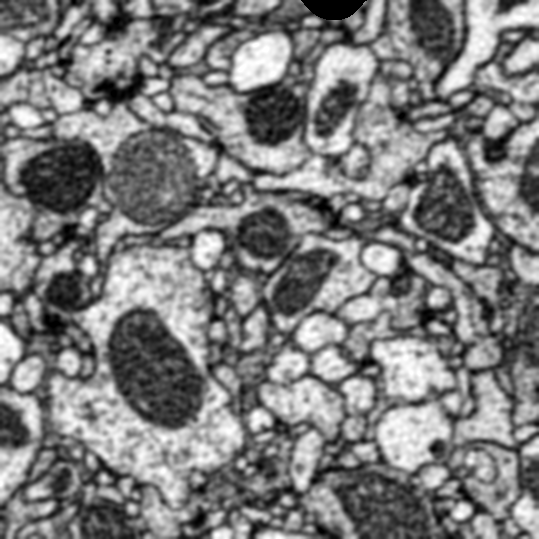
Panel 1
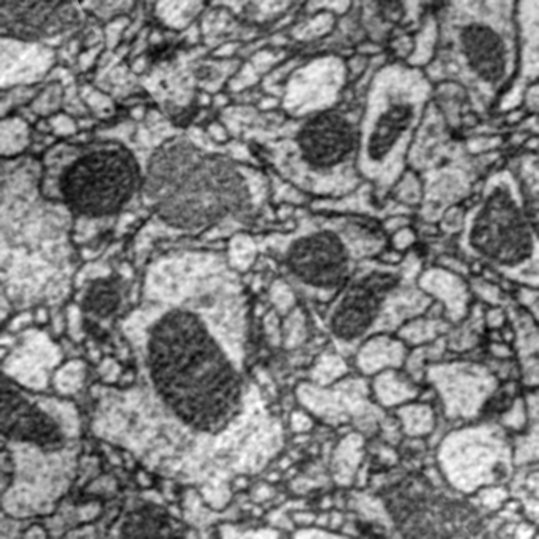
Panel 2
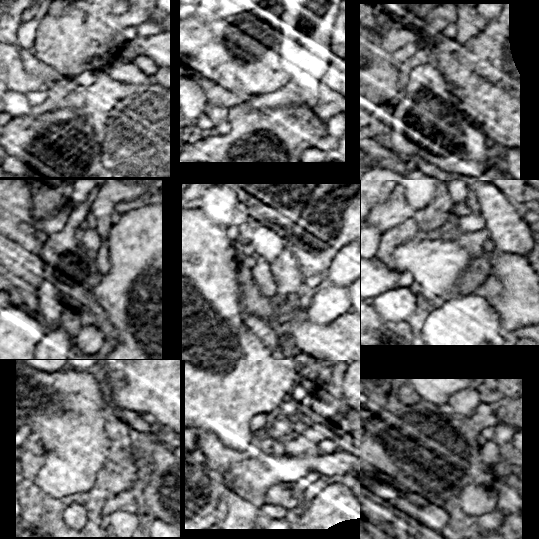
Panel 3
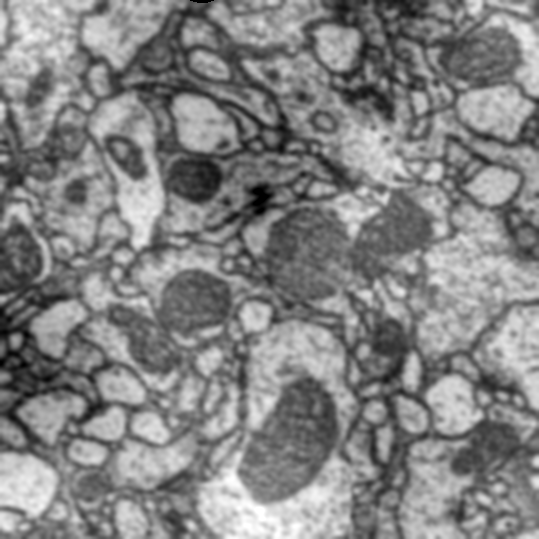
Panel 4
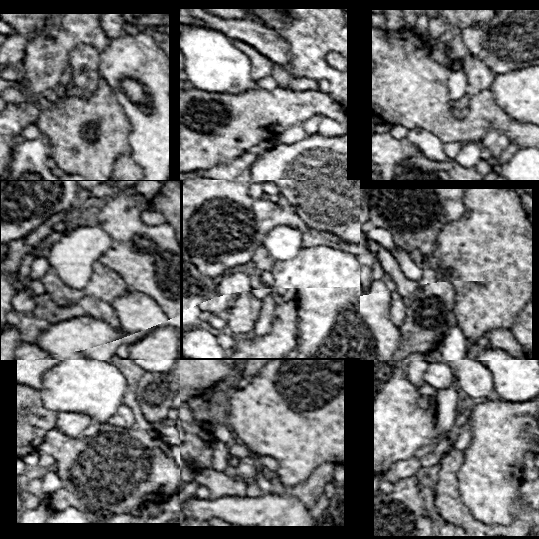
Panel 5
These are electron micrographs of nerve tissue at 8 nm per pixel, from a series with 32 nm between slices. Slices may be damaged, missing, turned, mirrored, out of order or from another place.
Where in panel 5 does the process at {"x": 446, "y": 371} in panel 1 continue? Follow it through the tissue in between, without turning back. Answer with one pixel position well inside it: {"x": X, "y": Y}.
{"x": 69, "y": 342}

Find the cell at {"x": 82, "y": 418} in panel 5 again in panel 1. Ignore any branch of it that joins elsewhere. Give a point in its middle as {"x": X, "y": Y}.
{"x": 432, "y": 476}

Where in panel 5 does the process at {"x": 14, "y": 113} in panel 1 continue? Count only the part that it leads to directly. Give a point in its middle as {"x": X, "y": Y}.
{"x": 468, "y": 157}

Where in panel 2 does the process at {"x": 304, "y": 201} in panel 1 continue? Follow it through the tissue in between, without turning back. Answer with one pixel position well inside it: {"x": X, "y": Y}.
{"x": 316, "y": 259}

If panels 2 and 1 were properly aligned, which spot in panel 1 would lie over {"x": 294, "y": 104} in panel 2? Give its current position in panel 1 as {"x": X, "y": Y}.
{"x": 242, "y": 77}

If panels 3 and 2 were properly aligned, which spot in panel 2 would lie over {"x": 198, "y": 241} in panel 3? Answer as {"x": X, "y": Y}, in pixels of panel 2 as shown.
{"x": 213, "y": 282}

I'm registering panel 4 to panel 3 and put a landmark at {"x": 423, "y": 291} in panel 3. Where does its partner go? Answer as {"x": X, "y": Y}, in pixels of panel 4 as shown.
{"x": 57, "y": 442}

